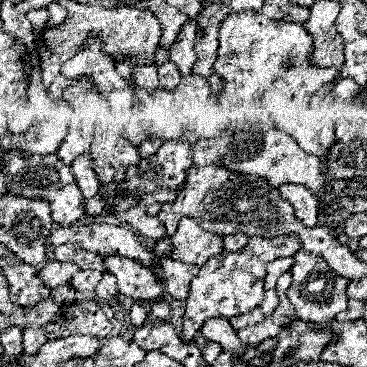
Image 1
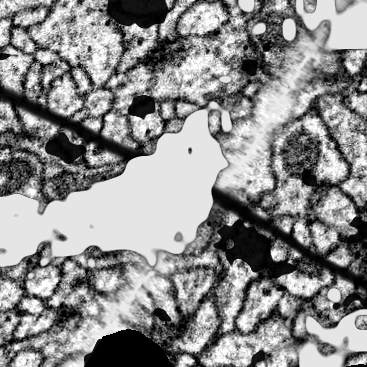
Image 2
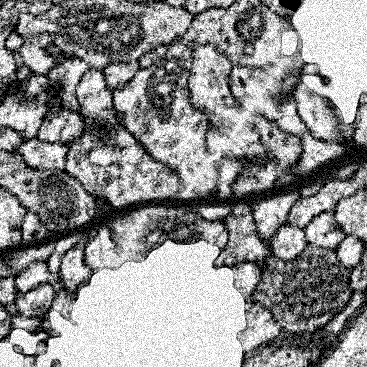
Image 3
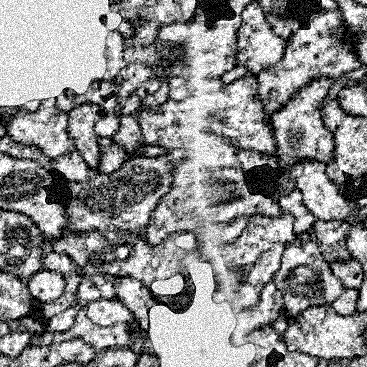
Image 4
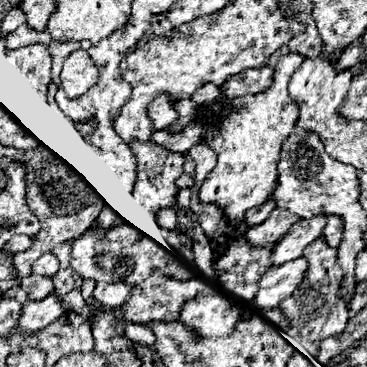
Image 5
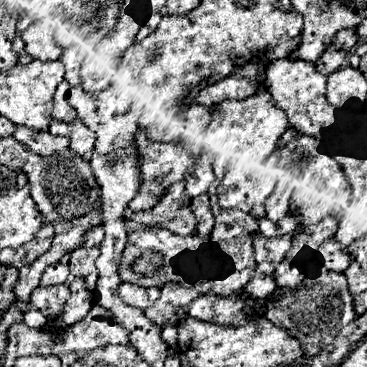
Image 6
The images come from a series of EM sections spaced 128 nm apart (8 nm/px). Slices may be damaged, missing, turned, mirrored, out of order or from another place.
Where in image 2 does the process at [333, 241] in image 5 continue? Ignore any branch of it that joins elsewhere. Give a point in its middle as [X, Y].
[326, 238]

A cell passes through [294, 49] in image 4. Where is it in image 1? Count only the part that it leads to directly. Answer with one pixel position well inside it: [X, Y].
[327, 42]

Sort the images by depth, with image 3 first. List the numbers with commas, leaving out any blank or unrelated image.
3, 6, 5, 2, 4, 1

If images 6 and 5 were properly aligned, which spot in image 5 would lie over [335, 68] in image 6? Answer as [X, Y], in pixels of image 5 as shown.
[349, 68]

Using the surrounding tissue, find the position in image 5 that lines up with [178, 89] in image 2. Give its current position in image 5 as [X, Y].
[190, 70]

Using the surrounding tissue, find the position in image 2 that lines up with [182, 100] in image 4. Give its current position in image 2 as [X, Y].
[169, 113]

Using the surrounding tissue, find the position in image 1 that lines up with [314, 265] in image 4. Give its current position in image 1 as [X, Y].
[323, 271]

